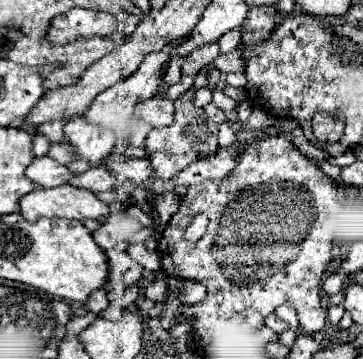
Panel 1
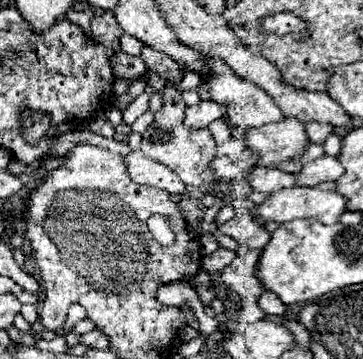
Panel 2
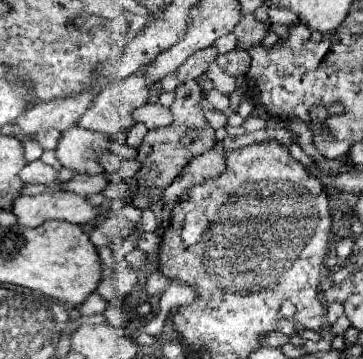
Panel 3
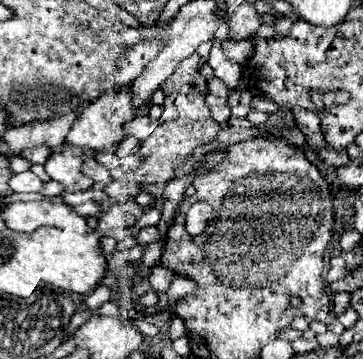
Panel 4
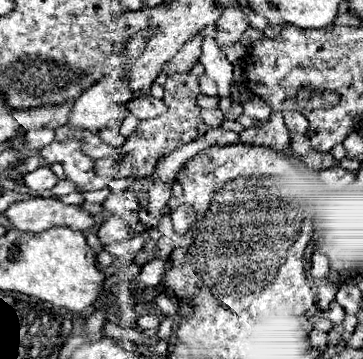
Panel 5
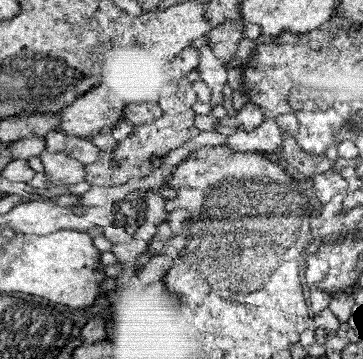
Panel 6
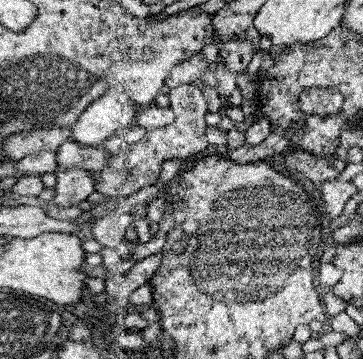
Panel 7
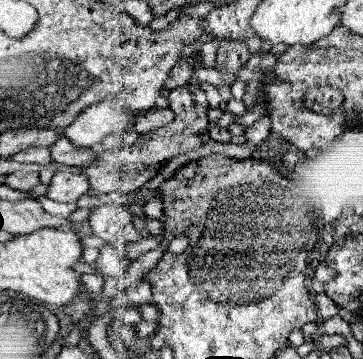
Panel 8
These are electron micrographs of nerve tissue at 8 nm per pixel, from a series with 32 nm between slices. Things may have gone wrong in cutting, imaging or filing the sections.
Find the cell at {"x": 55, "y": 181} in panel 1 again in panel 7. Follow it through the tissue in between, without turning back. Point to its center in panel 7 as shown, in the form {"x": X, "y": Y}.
{"x": 32, "y": 184}

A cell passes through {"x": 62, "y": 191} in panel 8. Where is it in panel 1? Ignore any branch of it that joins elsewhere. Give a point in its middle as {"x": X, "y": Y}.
{"x": 92, "y": 144}

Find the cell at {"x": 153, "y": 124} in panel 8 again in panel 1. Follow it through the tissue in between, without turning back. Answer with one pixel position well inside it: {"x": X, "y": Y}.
{"x": 158, "y": 112}

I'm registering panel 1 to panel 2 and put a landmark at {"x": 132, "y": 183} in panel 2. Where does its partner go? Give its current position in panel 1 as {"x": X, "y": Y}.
{"x": 224, "y": 177}

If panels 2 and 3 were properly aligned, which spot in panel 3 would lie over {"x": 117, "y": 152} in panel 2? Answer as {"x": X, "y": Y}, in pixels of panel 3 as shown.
{"x": 241, "y": 144}

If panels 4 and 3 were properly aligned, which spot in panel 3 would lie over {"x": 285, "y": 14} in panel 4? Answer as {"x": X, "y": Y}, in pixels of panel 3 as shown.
{"x": 284, "y": 24}

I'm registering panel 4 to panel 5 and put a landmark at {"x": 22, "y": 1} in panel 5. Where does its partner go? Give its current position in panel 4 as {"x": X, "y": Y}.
{"x": 29, "y": 11}

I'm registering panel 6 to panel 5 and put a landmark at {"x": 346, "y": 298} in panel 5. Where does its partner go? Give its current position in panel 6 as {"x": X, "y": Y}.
{"x": 341, "y": 305}

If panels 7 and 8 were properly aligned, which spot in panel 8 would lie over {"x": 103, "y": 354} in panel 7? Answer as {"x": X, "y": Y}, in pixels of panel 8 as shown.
{"x": 103, "y": 351}

